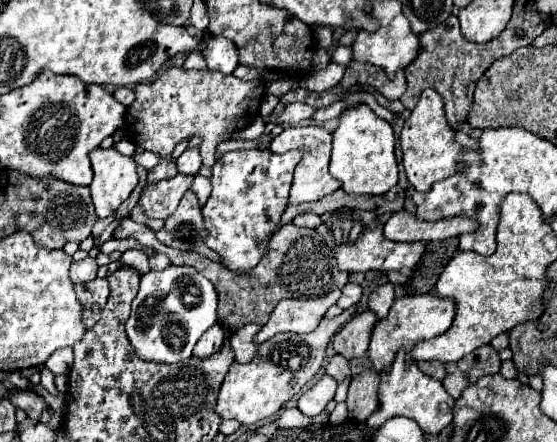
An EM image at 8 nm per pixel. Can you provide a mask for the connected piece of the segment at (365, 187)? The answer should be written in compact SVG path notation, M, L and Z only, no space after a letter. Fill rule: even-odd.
M366 103L348 107L338 117L338 127L332 133L330 173L342 181L342 189L354 195L384 195L398 183L398 163L394 155L392 125L374 115Z

